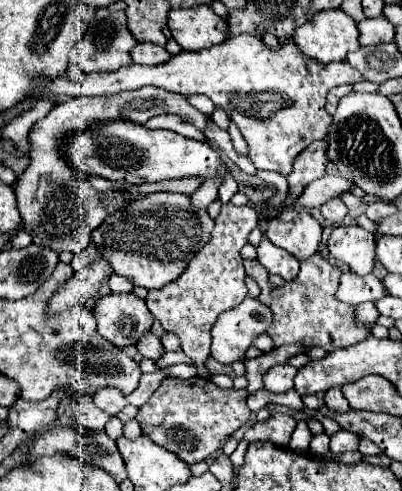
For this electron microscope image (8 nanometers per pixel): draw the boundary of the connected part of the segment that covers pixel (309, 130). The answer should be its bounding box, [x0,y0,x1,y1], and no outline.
[51,33,363,175]

